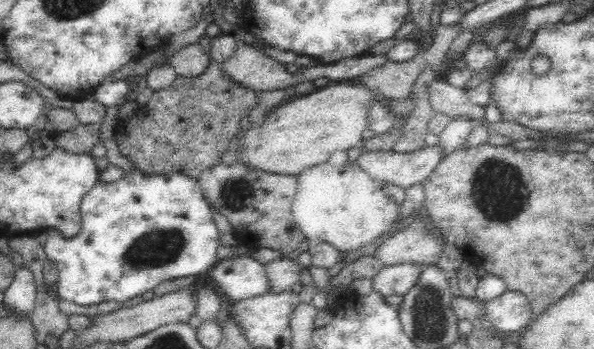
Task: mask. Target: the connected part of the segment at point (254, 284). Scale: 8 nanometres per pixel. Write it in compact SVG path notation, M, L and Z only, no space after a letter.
M251 256L220 260L207 276L230 302L272 294L265 266Z

